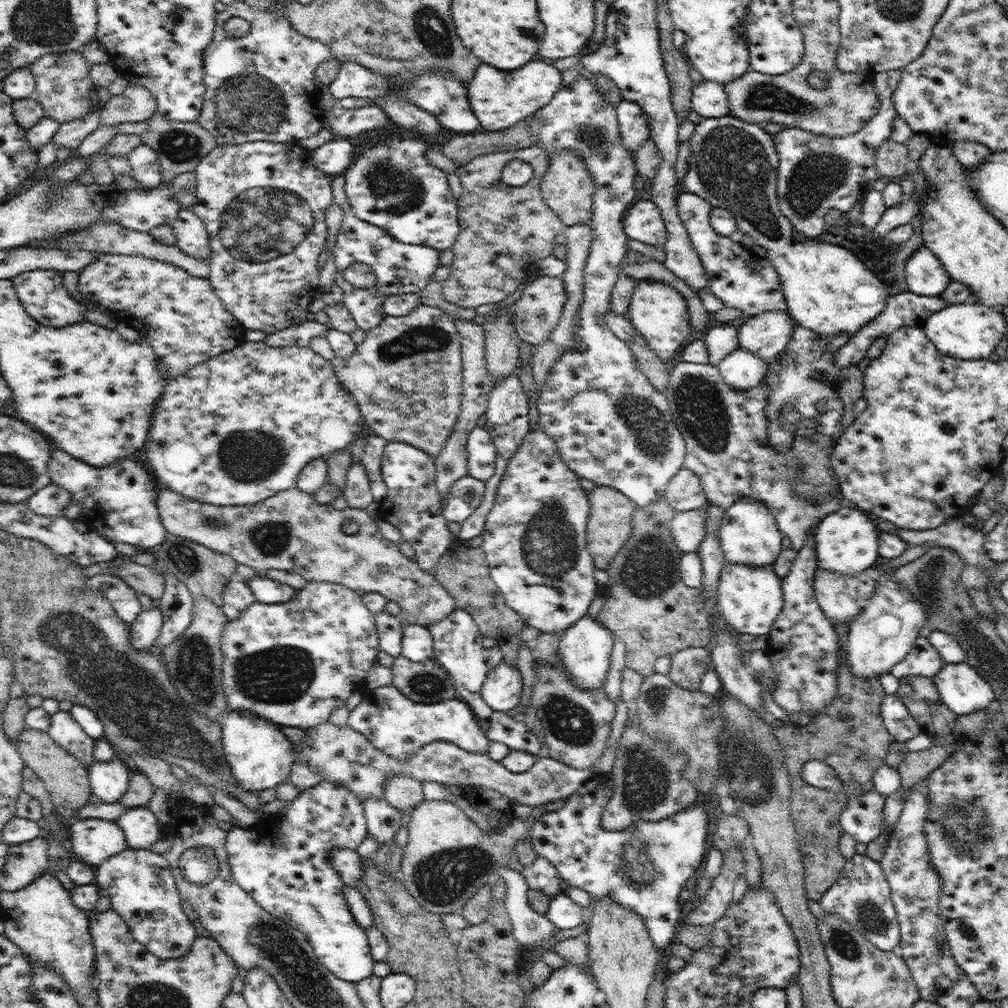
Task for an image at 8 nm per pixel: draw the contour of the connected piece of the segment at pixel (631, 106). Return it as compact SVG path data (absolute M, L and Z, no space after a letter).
M622 99L616 106L620 138L626 150L635 152L650 138L650 122L640 104Z

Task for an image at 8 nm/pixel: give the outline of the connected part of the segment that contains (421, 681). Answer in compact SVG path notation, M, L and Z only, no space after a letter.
M400 654L394 657L391 669L391 685L414 702L438 704L438 701L458 697L449 672L446 672L433 657L414 662Z

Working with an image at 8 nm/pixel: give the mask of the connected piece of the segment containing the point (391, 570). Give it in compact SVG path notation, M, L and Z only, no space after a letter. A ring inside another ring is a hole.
M163 485L158 486L156 506L168 534L232 556L238 564L254 568L258 575L265 576L266 570L277 568L297 572L308 581L344 585L360 596L378 592L400 606L398 617L402 624L426 627L440 622L456 608L454 598L442 583L402 554L397 543L386 540L365 509L336 510L331 503L318 504L315 494L306 494L297 487L258 504L220 506L200 502ZM345 518L358 523L357 533L342 531Z

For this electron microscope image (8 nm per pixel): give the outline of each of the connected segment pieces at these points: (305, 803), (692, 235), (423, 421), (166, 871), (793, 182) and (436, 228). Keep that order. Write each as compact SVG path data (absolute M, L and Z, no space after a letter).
M323 780L302 790L282 811L251 827L233 826L227 832L225 846L232 876L266 912L301 930L332 974L353 983L364 980L373 973L375 963L367 934L346 906L346 884L327 860L331 850L357 849L368 835L360 799L346 786Z
M686 190L677 196L676 209L678 216L686 227L689 240L699 256L704 270L705 280L714 296L725 304L725 308L740 310L743 315L754 317L769 311L786 311L787 305L777 273L766 258L756 255L741 243L730 240L730 237L719 236L712 228L710 213L712 205Z
M420 304L403 316L386 315L376 328L367 331L366 338L356 345L350 359L334 357L333 368L348 392L356 399L367 432L385 438L416 445L432 458L436 457L460 415L462 401L462 344L454 320L436 306Z
M124 848L96 867L95 882L110 898L111 910L118 912L132 930L132 936L161 959L184 958L198 937L196 928L182 910L180 891L164 855L144 848Z
M902 69L877 72L873 77L872 87L876 87L880 97L879 110L858 132L845 137L829 137L786 127L773 135L780 160L776 170L779 207L795 233L803 238L817 239L826 229L822 228L822 218L826 218L828 210L849 211L856 202L864 200L880 178L876 155L878 148L891 138L892 122L898 116L892 96L902 80Z
M394 134L394 138L390 138L390 141L386 142L386 144L376 144L370 149L366 149L366 151L362 152L361 156L358 156L355 161L353 160L353 162L350 163L350 166L343 173L346 178L346 185L344 185L344 188L346 190L346 198L348 198L348 202L350 202L350 208L352 208L352 212L354 212L360 220L364 220L370 224L375 224L377 227L383 228L385 232L388 232L389 236L396 238L396 240L404 244L423 245L444 252L446 249L451 249L460 233L458 204L457 199L452 194L452 191L450 191L448 179L446 179L447 172L444 172L436 166L432 166L432 164L428 162L426 150L429 148L431 148L430 144L426 145L426 140L420 136L417 136L417 138L404 138L404 136L396 136L396 134Z

